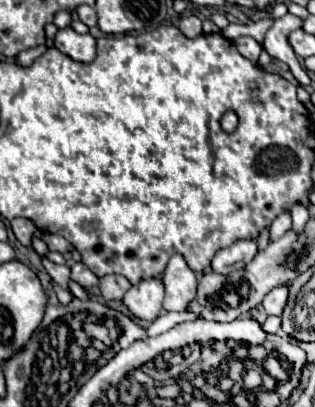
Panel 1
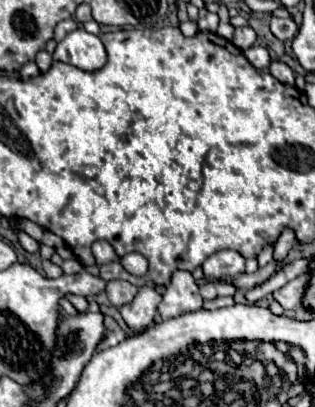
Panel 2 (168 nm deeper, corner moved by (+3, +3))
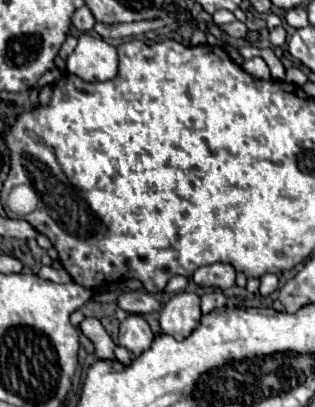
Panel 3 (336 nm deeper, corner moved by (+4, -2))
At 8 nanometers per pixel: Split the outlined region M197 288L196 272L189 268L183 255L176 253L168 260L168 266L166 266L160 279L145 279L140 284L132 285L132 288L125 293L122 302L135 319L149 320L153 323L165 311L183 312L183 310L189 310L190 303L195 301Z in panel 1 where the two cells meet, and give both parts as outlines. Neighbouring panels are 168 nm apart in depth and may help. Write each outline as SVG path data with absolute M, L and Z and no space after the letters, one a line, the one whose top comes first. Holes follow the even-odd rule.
M176 253L171 256L161 279L164 285L164 312L189 310L188 307L195 301L197 294L198 278L183 259L183 255Z
M145 279L140 284L132 285L125 297L123 304L129 312L138 320L154 322L164 312L162 303L164 300L164 285L162 279Z

